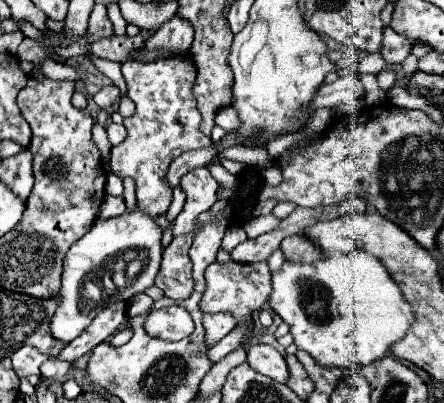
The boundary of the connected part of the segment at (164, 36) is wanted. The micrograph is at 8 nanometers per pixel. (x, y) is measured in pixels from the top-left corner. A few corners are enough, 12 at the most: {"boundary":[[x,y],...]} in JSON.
{"boundary":[[173,16],[139,50],[139,60],[187,52],[193,26]]}

